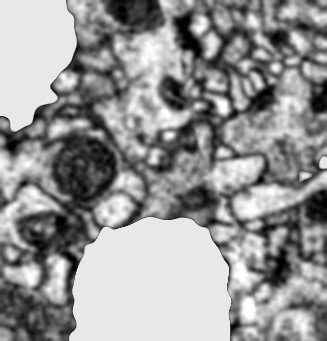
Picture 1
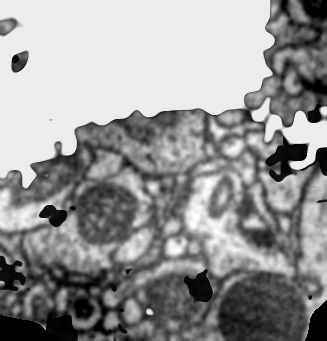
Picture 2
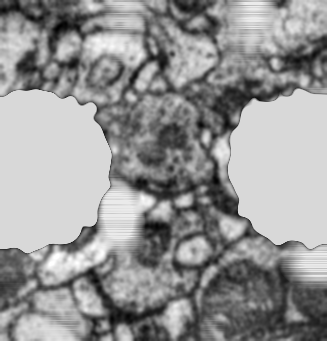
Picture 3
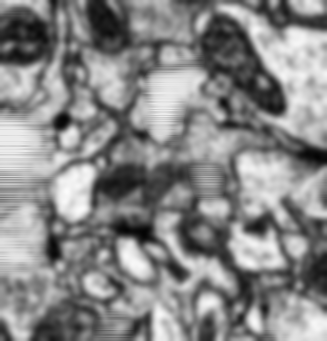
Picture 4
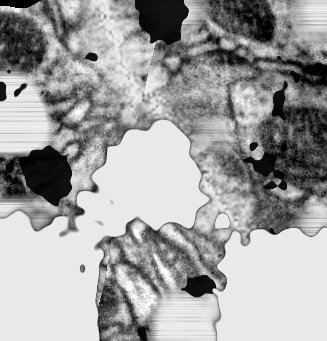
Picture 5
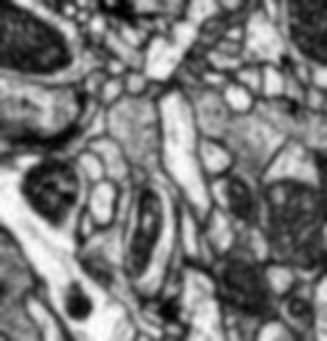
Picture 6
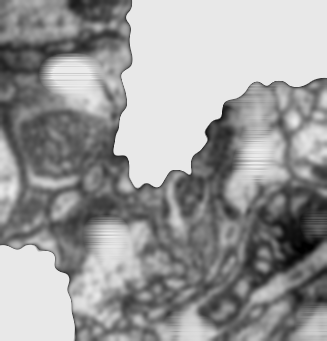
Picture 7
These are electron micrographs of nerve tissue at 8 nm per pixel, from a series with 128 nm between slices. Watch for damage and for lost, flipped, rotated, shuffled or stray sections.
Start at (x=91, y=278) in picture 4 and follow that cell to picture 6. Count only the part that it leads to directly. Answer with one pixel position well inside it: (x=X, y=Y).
(x=90, y=162)

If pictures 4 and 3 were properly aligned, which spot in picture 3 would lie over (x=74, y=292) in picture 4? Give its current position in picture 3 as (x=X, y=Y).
(x=235, y=245)

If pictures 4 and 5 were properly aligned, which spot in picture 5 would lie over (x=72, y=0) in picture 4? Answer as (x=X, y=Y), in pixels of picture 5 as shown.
(x=65, y=3)

